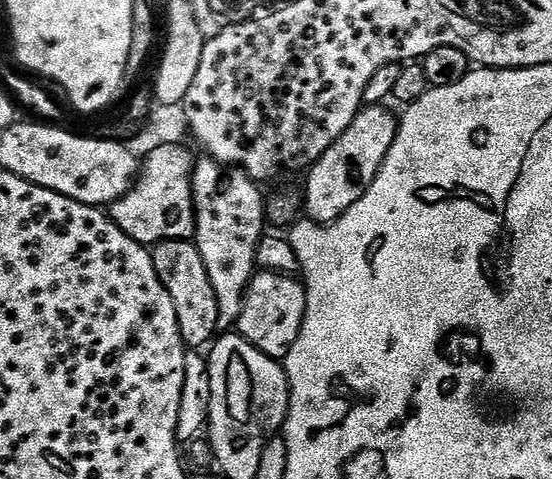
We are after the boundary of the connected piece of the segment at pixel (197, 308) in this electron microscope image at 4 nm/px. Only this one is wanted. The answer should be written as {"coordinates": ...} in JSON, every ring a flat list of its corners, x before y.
{"coordinates":[[190,239,162,241,153,246,152,256,156,275,160,275,160,283,164,283,168,295,172,295,182,341,191,350,198,349,201,345,209,346,219,332,217,329,220,306,216,299,216,291,212,291,212,279,208,279,208,271,204,267,204,259,197,244]]}

